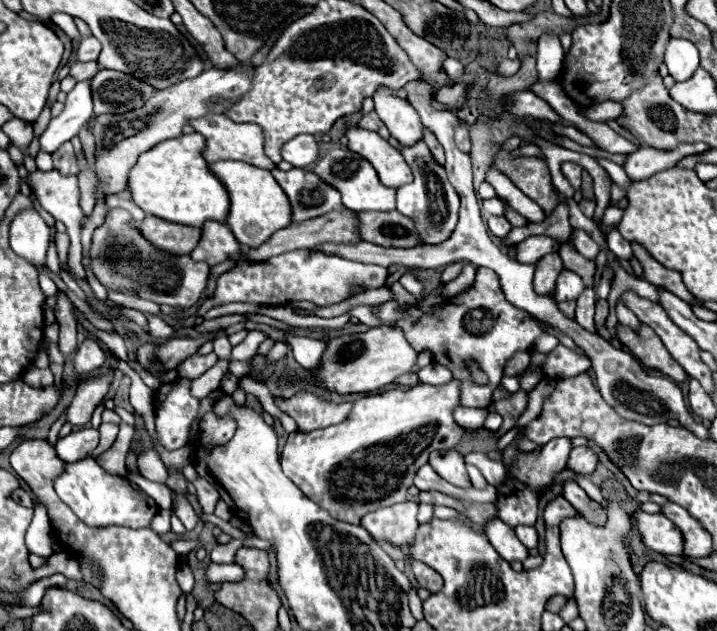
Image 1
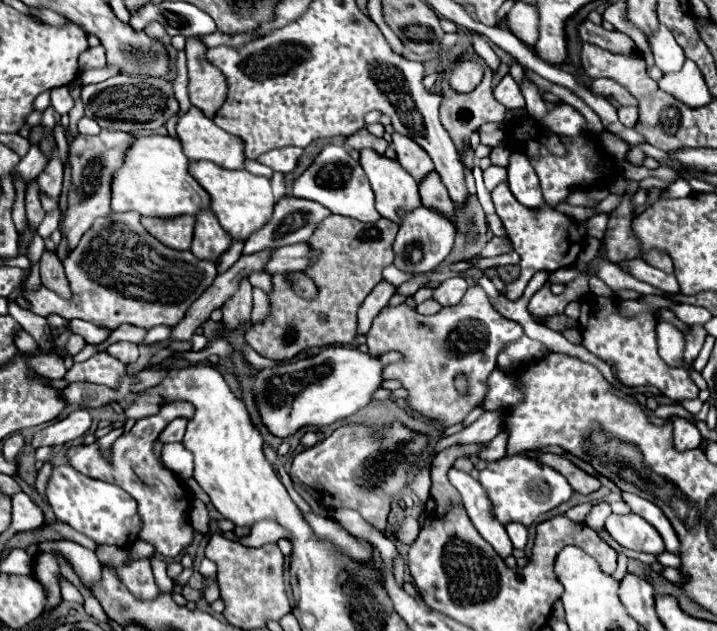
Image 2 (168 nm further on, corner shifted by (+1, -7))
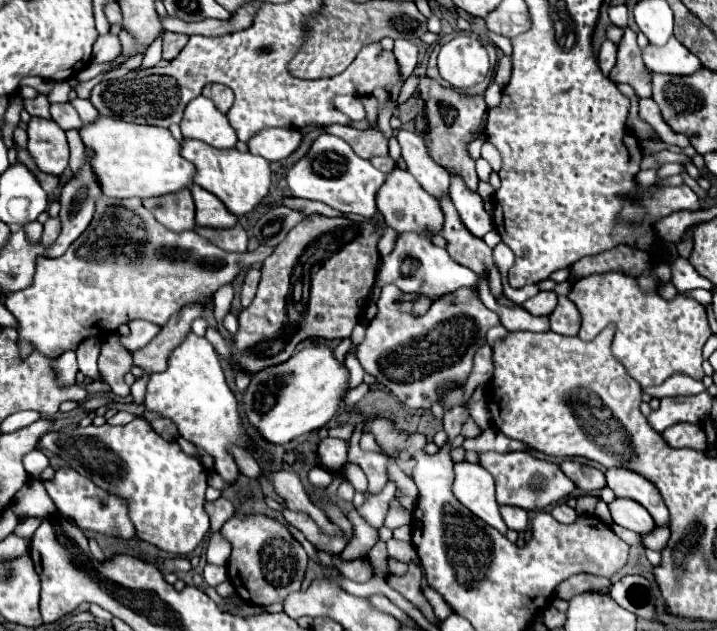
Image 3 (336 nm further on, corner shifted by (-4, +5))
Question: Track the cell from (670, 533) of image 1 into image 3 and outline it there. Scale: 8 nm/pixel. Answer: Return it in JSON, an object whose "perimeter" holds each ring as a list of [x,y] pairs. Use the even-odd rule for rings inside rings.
{"perimeter":[[[616,498],[610,504],[610,514],[612,519],[618,526],[632,530],[636,534],[648,534],[656,528],[652,516],[646,512],[644,506],[640,506],[634,500],[624,500],[624,498]]]}

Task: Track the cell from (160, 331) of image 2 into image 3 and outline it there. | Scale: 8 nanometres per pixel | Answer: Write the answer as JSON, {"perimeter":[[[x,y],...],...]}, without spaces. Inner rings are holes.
{"perimeter":[[[132,320],[132,322],[128,322],[128,326],[130,326],[130,334],[122,336],[122,344],[130,352],[144,348],[156,336],[156,332],[160,332],[160,326],[148,322],[148,320]]]}

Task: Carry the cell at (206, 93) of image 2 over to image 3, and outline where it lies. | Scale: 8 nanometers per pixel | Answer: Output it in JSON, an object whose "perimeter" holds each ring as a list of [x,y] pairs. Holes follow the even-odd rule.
{"perimeter":[[[206,84],[204,90],[202,90],[202,96],[210,98],[222,114],[228,112],[228,108],[232,106],[232,100],[234,100],[232,90],[228,86],[224,86],[224,84]]]}

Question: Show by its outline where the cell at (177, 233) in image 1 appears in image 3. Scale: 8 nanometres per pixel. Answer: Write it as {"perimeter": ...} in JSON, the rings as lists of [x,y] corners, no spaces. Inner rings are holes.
{"perimeter":[[[182,190],[182,192],[174,192],[168,196],[160,196],[160,198],[148,198],[142,202],[144,208],[148,208],[148,212],[154,214],[154,218],[164,224],[166,228],[174,230],[174,232],[186,232],[186,230],[194,230],[194,200],[190,190]]]}

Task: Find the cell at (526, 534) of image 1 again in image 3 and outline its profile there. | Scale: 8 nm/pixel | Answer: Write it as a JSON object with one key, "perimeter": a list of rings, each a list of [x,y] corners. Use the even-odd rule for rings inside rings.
{"perimeter":[[[500,506],[500,512],[502,512],[502,518],[504,522],[508,524],[510,530],[516,530],[516,532],[524,532],[526,526],[528,526],[528,512],[516,508],[516,506]]]}

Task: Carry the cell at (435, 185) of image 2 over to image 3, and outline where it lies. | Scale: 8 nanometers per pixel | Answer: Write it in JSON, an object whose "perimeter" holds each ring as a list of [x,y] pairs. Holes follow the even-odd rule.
{"perimeter":[[[440,196],[438,200],[442,212],[444,212],[444,226],[442,226],[442,236],[448,240],[448,254],[452,260],[460,262],[462,266],[468,266],[476,274],[486,274],[492,294],[498,298],[502,294],[502,282],[500,274],[492,262],[492,252],[486,246],[482,238],[472,236],[468,228],[464,228],[464,222],[460,220],[452,198],[450,196]]]}

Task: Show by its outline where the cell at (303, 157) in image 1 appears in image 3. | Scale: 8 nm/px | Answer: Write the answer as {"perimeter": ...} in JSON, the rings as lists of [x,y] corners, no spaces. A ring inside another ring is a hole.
{"perimeter":[[[268,128],[258,132],[250,142],[248,148],[252,154],[266,158],[268,162],[288,158],[302,142],[302,134],[292,128]]]}

